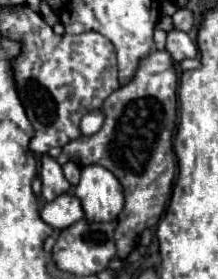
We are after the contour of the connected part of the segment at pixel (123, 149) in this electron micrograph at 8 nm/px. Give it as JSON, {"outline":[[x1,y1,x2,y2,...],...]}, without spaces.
{"outline":[[155,51,139,63,137,75,125,87,119,87,103,103,103,127,95,135,81,135,63,147,59,163,73,161,79,167,101,165,111,171,125,195,127,219,115,225,115,259,125,259,137,245,143,229,155,227,169,201,177,159,171,145,177,115,177,75,167,51]]}

